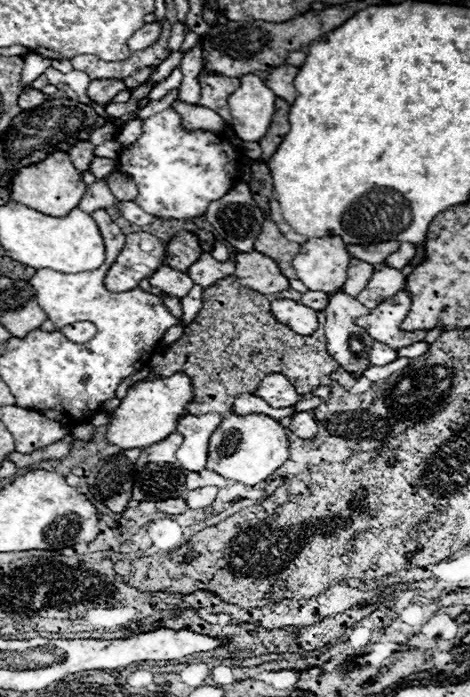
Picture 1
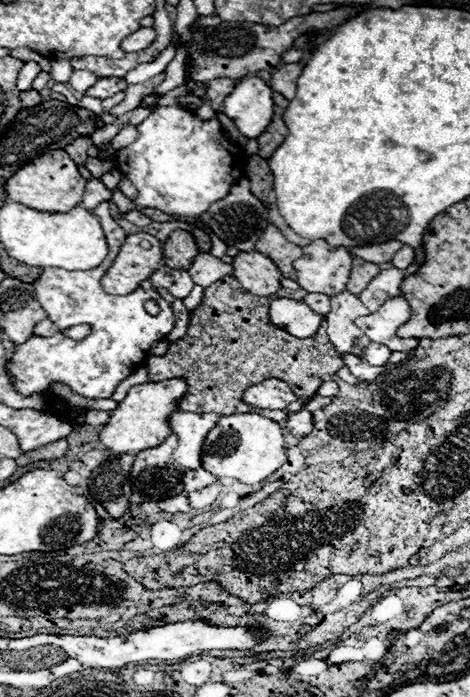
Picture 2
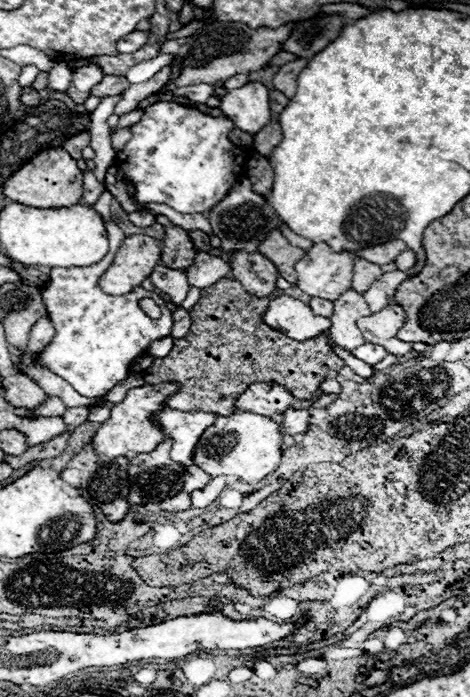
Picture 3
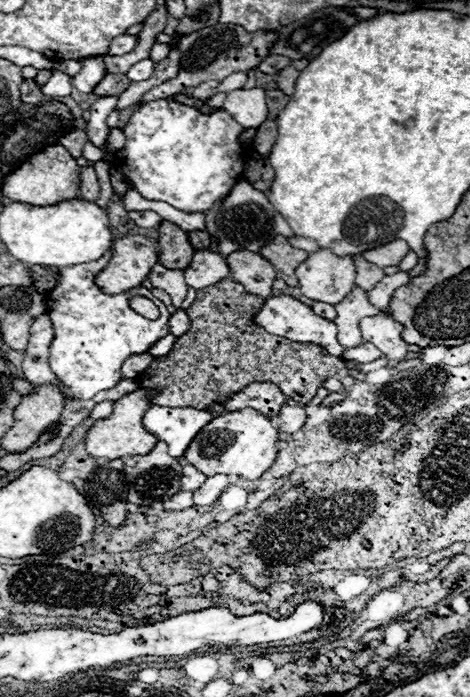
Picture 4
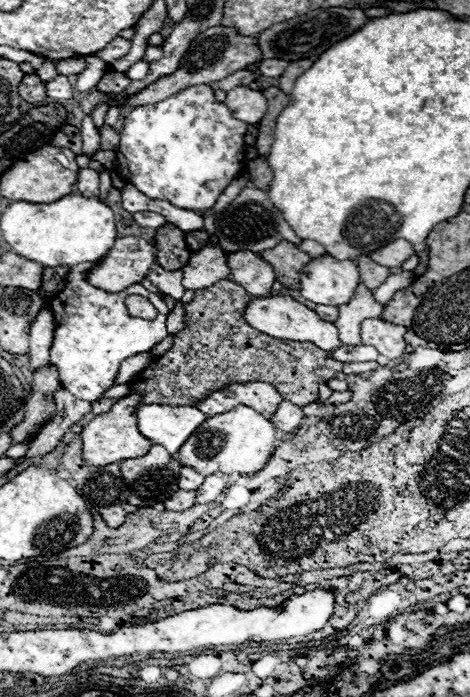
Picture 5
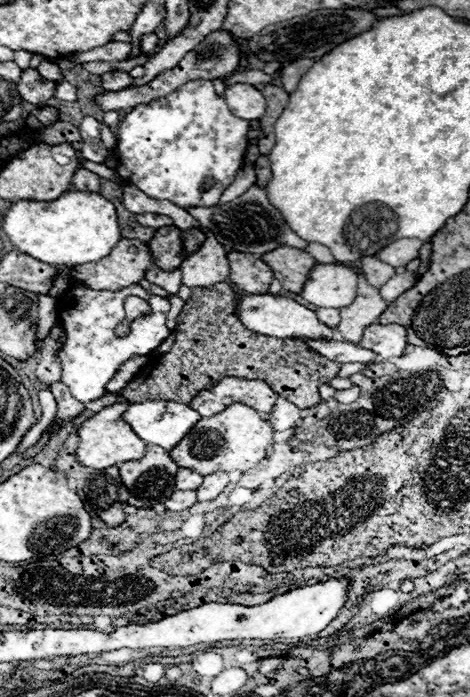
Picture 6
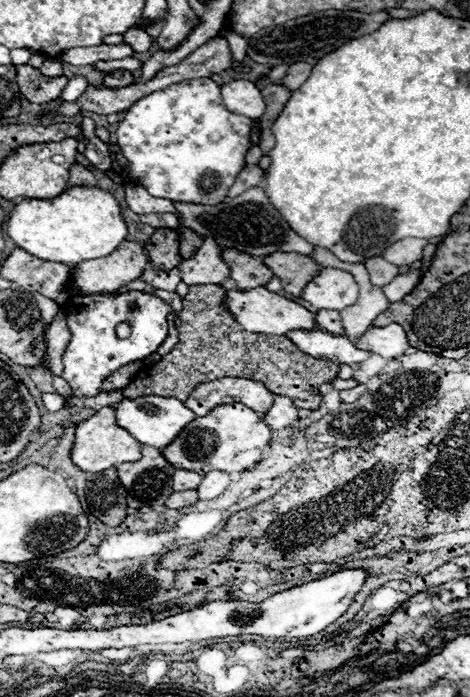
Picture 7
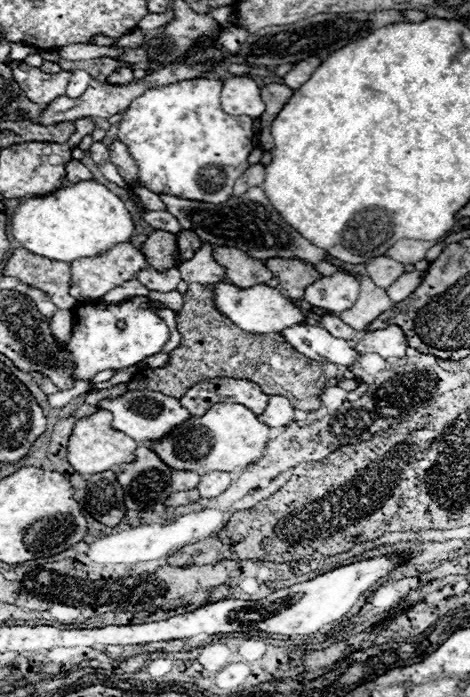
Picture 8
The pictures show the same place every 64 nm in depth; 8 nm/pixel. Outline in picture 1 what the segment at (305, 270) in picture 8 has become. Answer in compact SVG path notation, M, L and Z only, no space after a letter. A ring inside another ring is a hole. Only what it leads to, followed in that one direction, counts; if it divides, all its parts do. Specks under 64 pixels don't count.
M272 220L264 222L262 232L258 234L258 238L254 242L254 250L258 250L258 252L270 256L272 260L276 260L278 268L282 270L282 274L286 278L296 278L294 268L292 268L292 260L298 256L300 244L288 242Z

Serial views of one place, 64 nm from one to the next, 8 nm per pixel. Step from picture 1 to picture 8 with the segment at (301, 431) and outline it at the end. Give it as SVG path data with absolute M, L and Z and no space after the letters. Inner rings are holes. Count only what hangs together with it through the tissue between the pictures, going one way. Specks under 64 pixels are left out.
M272 396L268 400L268 408L258 416L262 424L268 424L268 428L276 426L286 426L294 420L294 408L288 398L284 396Z

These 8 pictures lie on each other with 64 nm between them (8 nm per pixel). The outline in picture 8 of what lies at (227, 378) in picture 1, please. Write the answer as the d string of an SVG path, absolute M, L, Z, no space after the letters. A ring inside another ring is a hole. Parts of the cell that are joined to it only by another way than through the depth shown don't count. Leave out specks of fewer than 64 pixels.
M188 284L182 298L184 306L176 312L178 332L182 336L180 346L170 352L170 360L164 368L136 372L128 382L128 390L154 390L172 398L182 398L200 380L240 378L260 384L262 392L268 396L288 396L296 410L310 412L312 408L320 408L320 396L326 382L338 376L336 364L320 364L308 360L308 356L300 356L300 352L296 352L280 334L256 336L240 330L224 314L216 312L212 304L212 288Z

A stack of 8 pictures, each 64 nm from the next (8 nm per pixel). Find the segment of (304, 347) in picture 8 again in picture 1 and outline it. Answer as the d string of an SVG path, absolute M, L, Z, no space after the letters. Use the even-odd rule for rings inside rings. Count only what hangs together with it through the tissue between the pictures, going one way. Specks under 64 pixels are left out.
M374 342L372 352L368 352L368 358L370 358L372 366L384 366L384 364L390 364L396 360L396 350L388 348L386 344Z

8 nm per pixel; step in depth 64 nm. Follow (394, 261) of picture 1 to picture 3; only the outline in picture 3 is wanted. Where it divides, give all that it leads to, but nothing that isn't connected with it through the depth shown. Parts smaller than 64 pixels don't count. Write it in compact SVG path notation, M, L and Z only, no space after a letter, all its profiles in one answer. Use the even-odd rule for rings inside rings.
M404 250L398 258L396 258L396 266L398 266L398 270L410 270L412 266L416 264L416 254L412 252L412 250Z

